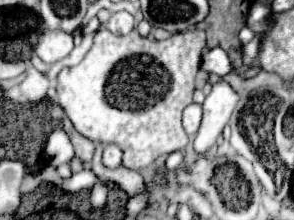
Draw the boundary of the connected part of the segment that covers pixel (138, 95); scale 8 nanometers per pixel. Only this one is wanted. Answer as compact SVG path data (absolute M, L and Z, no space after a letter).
M136 29L122 37L110 31L98 31L94 37L94 45L86 53L86 57L78 65L64 67L60 71L56 85L60 107L66 111L76 131L84 137L100 141L104 145L118 145L124 153L124 167L134 171L146 169L154 165L160 157L166 157L172 151L180 151L188 145L188 135L182 127L182 111L192 103L194 77L200 69L204 45L206 35L202 29L180 31L170 35L166 41L142 37Z

